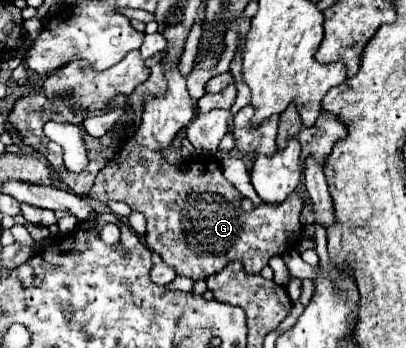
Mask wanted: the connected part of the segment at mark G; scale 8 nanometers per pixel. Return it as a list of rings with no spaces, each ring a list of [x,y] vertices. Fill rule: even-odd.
[[[135,139],[131,143],[131,153],[121,161],[119,165],[107,165],[101,169],[95,177],[95,183],[91,187],[91,197],[99,209],[105,209],[109,201],[123,201],[133,211],[143,213],[147,221],[147,233],[145,243],[151,251],[159,253],[163,263],[167,263],[171,269],[177,271],[177,275],[185,275],[193,281],[207,279],[209,275],[219,273],[227,263],[239,259],[245,265],[247,273],[259,273],[267,261],[273,255],[281,255],[287,249],[293,249],[299,243],[299,237],[303,233],[303,227],[299,223],[299,215],[303,209],[303,199],[297,193],[291,193],[281,205],[255,205],[251,213],[241,211],[241,193],[223,177],[221,165],[215,157],[197,157],[187,165],[187,171],[179,171],[175,165],[169,165],[163,157],[163,153],[143,149],[137,145]],[[147,157],[147,165],[143,165],[139,159]]]

